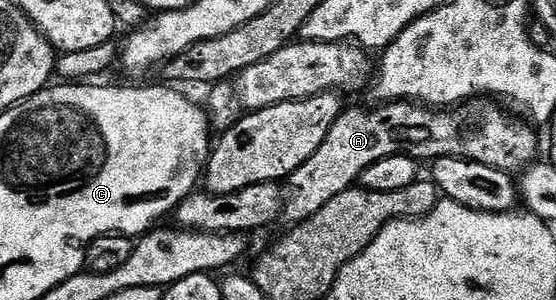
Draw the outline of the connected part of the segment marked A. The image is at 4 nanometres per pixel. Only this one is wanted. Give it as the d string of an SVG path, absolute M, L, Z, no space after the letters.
M476 97L458 104L454 109L436 109L410 101L375 105L372 111L355 107L345 109L337 117L333 129L321 141L321 149L305 161L289 177L285 187L282 222L304 223L343 191L356 186L359 174L369 165L390 155L410 155L420 161L453 157L472 159L508 173L519 173L540 158L536 128L506 115L491 97Z

